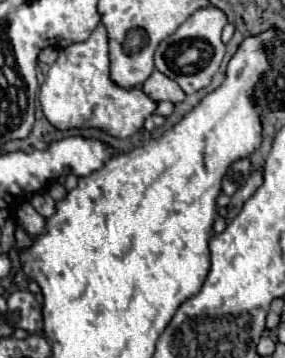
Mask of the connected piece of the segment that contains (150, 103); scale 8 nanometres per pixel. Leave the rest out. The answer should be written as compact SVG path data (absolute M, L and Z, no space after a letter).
M99 25L87 41L69 45L59 51L57 61L49 67L45 83L41 85L39 103L49 123L57 129L97 127L115 137L135 135L157 107L157 103L141 89L119 87L109 77L107 31L103 25Z

